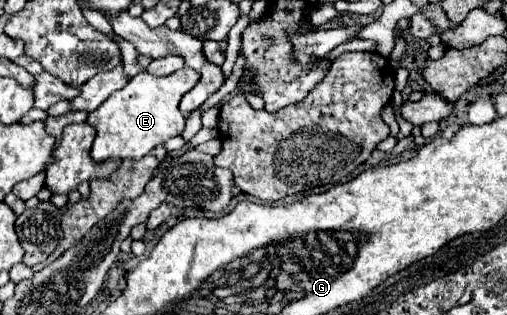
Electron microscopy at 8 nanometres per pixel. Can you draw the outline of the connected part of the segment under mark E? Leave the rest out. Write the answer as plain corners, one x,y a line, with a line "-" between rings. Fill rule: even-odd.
180,68
168,76
142,72
130,78
130,82
120,92
112,94
104,104
88,114
88,124
98,130
92,146
92,158
96,162
108,158
140,158
158,144
178,136
184,130
184,114
178,110
178,104
198,80
200,74
192,68

